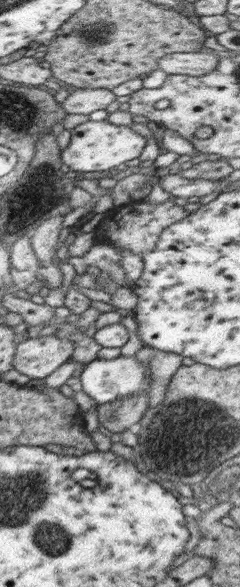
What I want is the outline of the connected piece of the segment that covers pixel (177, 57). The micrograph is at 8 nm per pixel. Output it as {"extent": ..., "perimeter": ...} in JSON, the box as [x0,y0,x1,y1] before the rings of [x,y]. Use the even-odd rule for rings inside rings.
{"extent":[157,52,220,77],"perimeter":[[[175,52],[164,55],[157,65],[157,69],[168,76],[187,75],[192,77],[207,76],[219,65],[220,56],[205,52]]]}

